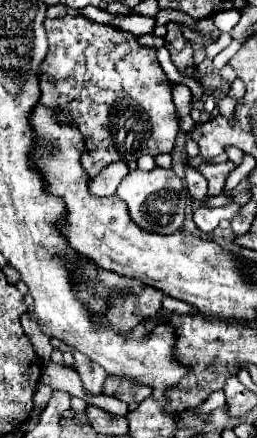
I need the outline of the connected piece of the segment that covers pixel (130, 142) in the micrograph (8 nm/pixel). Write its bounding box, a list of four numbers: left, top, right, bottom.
[41,16,177,178]

